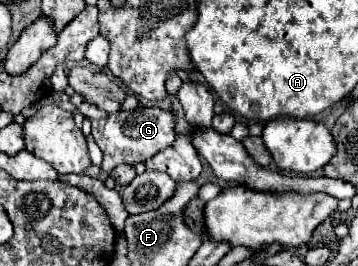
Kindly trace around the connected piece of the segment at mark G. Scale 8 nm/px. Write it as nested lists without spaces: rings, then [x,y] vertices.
[[[80,104],[78,108],[92,122],[92,136],[94,136],[96,144],[100,146],[100,150],[104,152],[104,162],[102,162],[104,172],[110,172],[112,168],[116,168],[120,164],[134,166],[136,162],[146,162],[154,154],[166,150],[176,138],[174,116],[170,112],[166,112],[166,110],[160,110],[160,108],[138,106],[132,112],[120,110],[116,114],[98,112],[90,104]]]

